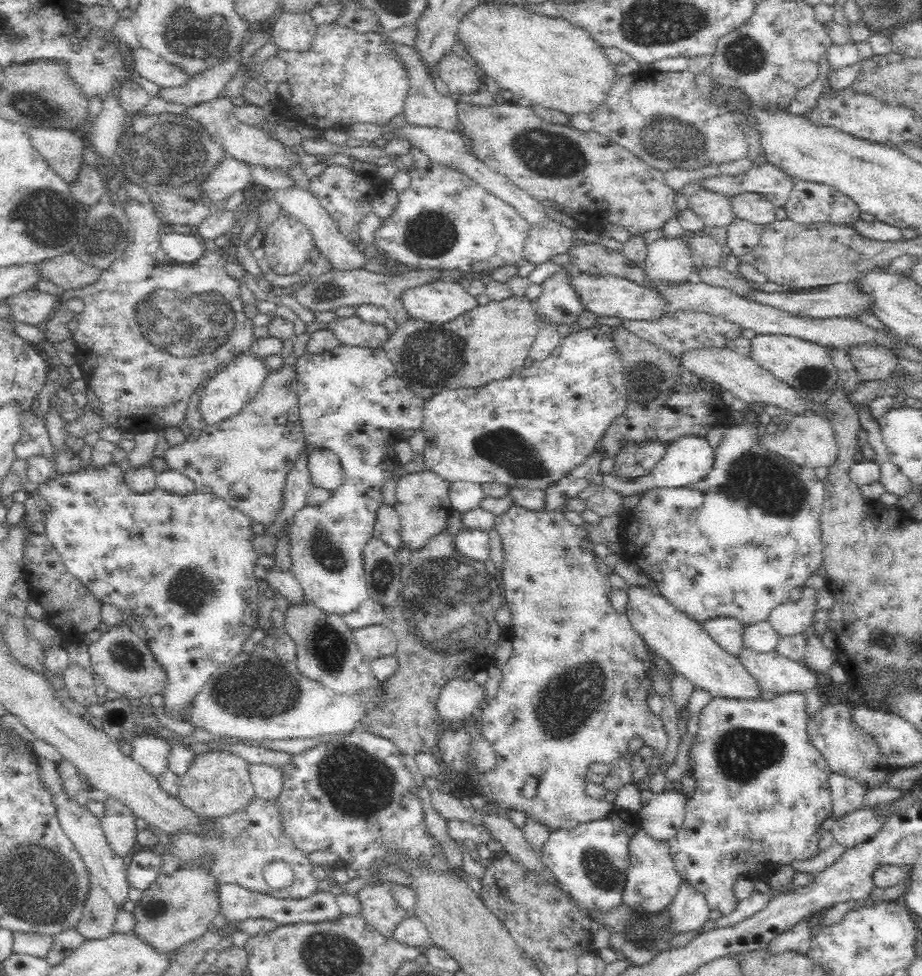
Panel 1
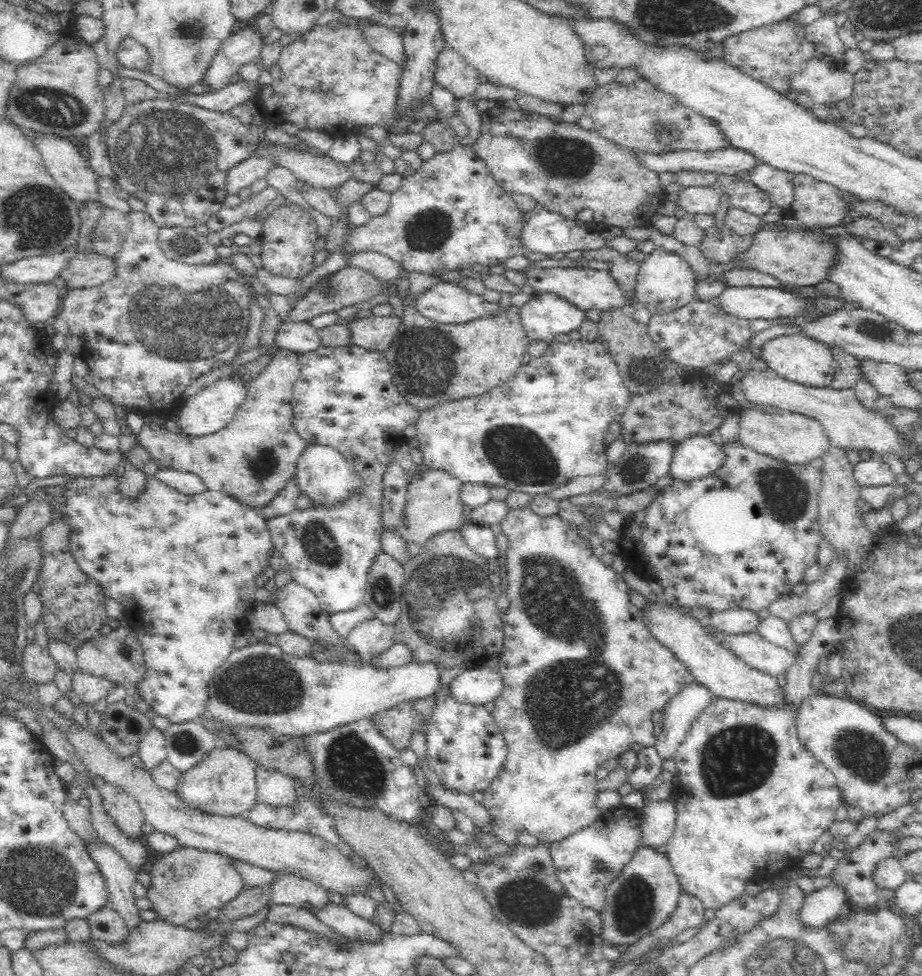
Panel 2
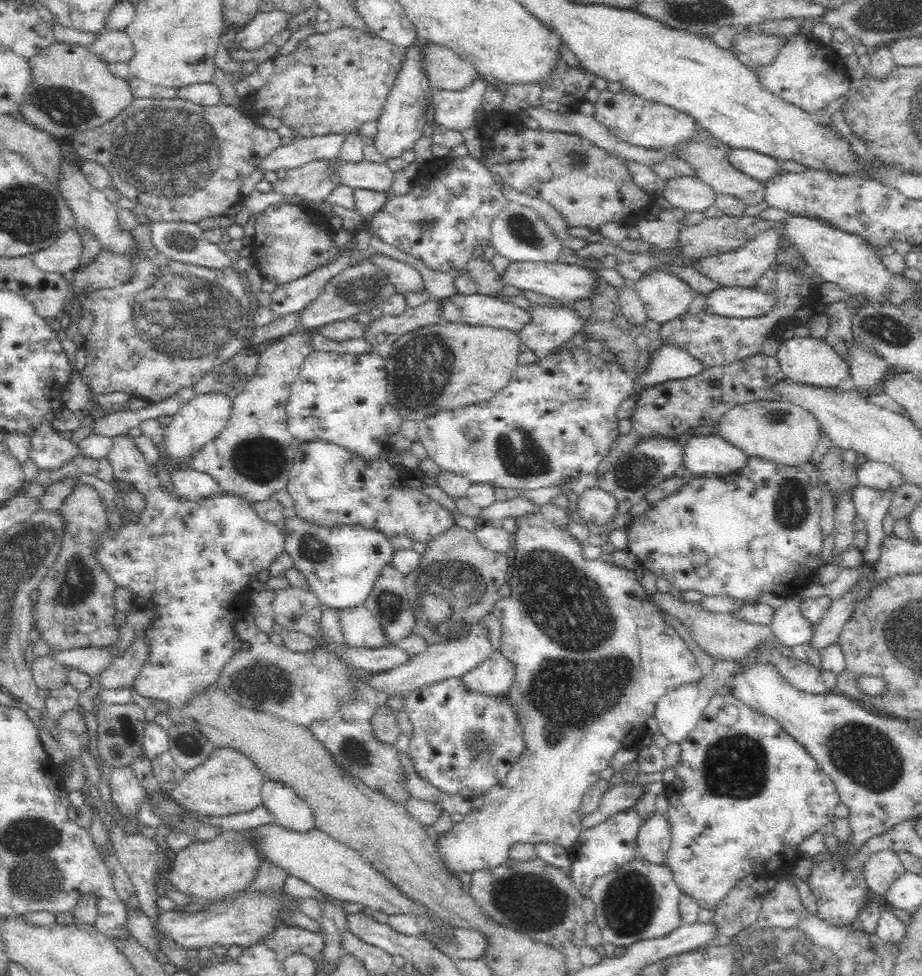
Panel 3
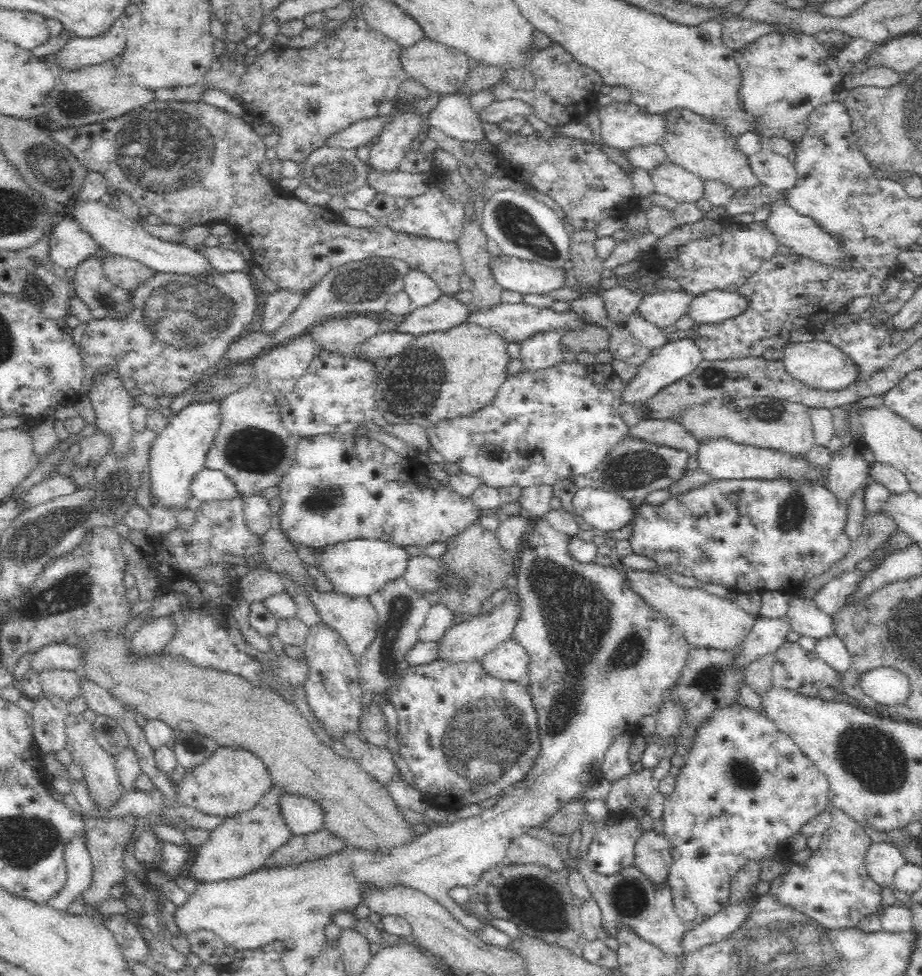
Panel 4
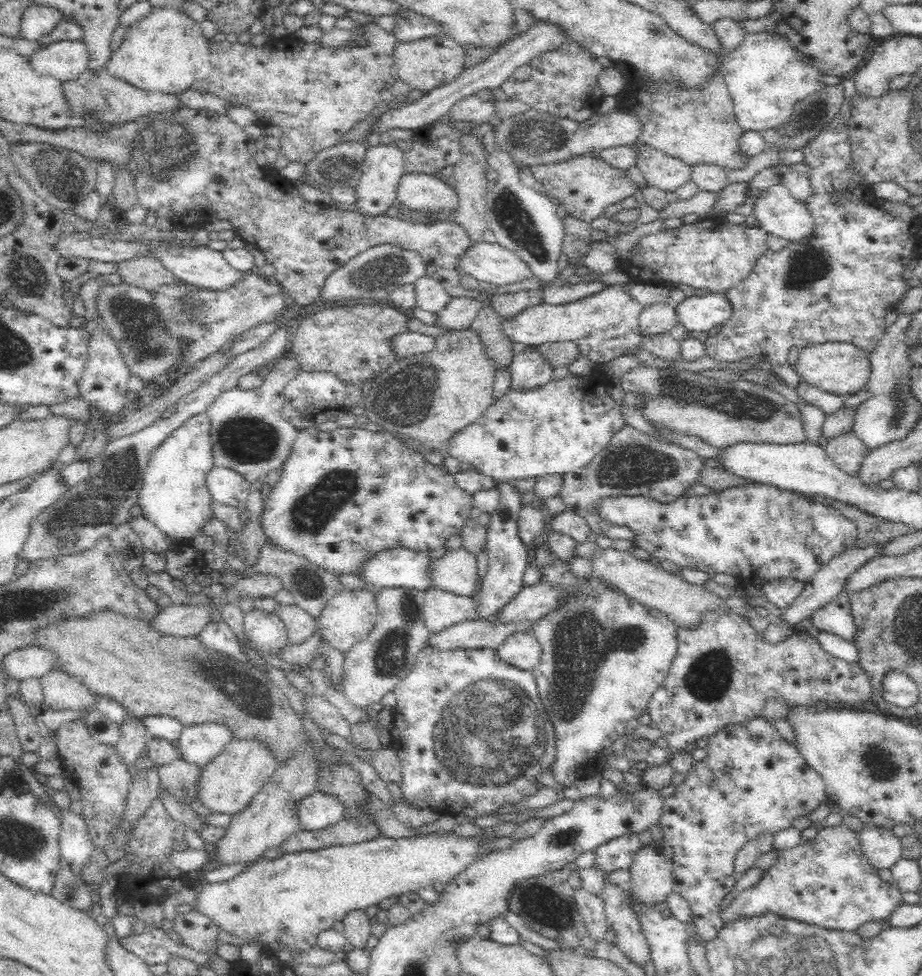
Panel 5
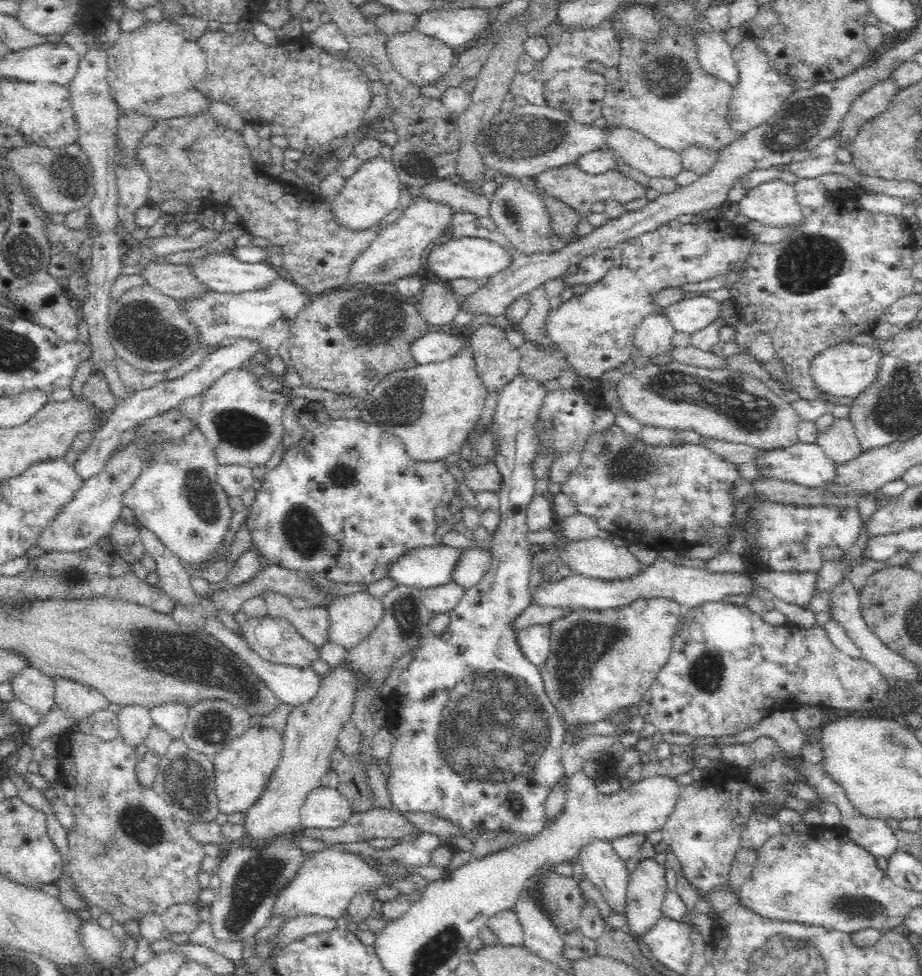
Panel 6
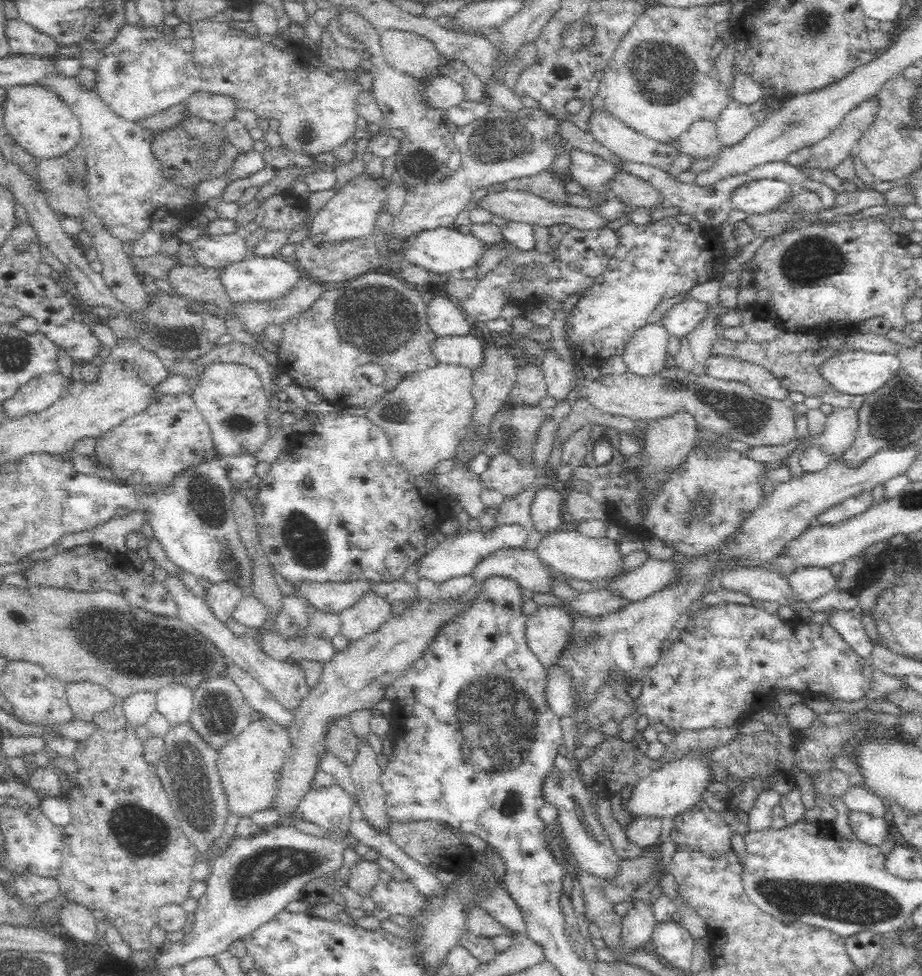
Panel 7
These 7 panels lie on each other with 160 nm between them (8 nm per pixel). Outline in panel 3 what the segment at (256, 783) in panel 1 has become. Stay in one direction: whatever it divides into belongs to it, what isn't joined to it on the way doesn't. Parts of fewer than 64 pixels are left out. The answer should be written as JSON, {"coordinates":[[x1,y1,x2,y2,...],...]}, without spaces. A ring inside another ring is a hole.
{"coordinates":[[265,779,262,802,263,807,272,815,274,825,298,833,316,828,310,805,281,782]]}

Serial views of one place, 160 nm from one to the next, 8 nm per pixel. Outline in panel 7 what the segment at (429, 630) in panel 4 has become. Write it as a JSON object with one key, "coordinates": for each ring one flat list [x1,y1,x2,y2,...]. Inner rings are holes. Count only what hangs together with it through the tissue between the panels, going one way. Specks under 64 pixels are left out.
{"coordinates":[[472,575,458,576,449,578,445,581,434,582,426,577,419,577,418,596,427,599,456,599,462,594,468,593,476,580]]}

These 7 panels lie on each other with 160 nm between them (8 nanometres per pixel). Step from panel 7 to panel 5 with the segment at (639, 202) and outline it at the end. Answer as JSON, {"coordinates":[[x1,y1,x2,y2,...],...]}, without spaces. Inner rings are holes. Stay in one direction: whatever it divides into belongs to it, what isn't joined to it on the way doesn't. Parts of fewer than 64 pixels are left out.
{"coordinates":[[594,153,584,154,559,164,539,165,530,169,542,191,555,202,564,205,568,214,586,222,594,222,604,214,606,207,628,196,634,196,638,190,636,182,626,175,625,170,600,162,600,158]]}

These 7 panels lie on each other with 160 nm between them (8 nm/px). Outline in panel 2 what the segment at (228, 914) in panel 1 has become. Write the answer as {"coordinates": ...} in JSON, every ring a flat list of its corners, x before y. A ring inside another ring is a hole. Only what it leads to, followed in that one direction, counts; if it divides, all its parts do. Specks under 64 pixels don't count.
{"coordinates":[[331,902,323,912,316,910,311,910,311,912,334,928,334,931,338,931,355,942,380,944,386,934,389,934,386,929,382,929,371,920,364,920,362,916,350,912,337,902]]}

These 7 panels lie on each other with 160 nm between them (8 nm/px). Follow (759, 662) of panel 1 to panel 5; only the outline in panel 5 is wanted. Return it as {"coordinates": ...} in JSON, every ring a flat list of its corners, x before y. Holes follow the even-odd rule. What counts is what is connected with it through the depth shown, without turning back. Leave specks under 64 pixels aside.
{"coordinates":[[612,546,601,548,588,558,588,562,592,566,590,576,610,584,614,589,644,606,666,613,678,627,690,626,706,609,725,605,724,600,712,592,708,592,705,588,701,590,702,585,690,584,679,575,664,570,654,561,641,560,628,551,620,551]]}

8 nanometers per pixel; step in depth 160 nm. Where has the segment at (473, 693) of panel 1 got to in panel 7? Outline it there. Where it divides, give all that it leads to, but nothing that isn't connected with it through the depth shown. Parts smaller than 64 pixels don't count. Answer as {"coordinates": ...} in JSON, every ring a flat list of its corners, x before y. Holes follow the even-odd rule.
{"coordinates":[[542,604,526,618,525,640,543,667,556,663,574,641,574,618,560,605]]}

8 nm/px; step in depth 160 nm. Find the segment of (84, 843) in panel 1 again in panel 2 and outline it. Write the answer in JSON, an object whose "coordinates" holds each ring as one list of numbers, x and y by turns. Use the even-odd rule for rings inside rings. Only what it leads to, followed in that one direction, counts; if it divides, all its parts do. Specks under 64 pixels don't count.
{"coordinates":[[102,840,98,845,87,845,87,850,106,880,113,910,124,920,130,931,138,928,144,918,140,916,140,908,136,906,131,889,137,880,136,875,120,859,120,854]]}

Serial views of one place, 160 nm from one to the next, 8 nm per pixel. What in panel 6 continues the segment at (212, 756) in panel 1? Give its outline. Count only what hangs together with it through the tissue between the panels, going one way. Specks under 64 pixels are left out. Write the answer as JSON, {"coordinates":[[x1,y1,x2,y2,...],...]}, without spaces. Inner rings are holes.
{"coordinates":[[256,723,212,757,220,812,227,815,244,813,256,804,282,758,283,748,284,739,278,730]]}

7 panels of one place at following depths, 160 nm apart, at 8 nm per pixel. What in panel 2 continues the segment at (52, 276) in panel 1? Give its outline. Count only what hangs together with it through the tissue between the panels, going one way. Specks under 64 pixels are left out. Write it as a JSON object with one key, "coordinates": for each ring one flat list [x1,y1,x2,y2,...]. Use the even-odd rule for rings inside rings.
{"coordinates":[[92,251,88,254,78,253,76,258,60,272,66,289,89,288,109,284,116,274,115,255,100,254]]}

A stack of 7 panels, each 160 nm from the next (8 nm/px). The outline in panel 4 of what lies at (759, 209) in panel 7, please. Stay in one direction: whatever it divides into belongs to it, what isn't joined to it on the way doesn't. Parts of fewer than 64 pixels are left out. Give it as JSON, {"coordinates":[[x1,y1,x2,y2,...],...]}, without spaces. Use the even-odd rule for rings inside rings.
{"coordinates":[[784,194,768,204,768,218,764,223,767,229,775,234,778,244,786,246,789,252,806,255,816,261,826,263,826,265,838,265,838,262,846,262,846,256,841,252,837,240,822,230,812,217,798,213,793,206,790,206]]}

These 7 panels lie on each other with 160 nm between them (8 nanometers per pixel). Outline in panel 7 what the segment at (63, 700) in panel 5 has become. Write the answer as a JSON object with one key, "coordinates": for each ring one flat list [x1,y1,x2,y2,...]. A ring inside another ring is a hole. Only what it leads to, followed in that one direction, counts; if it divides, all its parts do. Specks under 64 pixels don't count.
{"coordinates":[[86,681,66,683,66,695,74,711,74,718,86,722,91,722,98,712,104,712,119,702,109,688]]}

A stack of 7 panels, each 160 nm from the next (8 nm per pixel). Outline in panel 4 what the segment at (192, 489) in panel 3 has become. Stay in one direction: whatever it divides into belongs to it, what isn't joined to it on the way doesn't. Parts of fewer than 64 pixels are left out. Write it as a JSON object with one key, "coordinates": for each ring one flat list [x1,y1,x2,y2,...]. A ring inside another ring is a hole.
{"coordinates":[[204,468,202,472,194,476,192,489,194,498,206,503,240,499,242,496,232,478,222,471,209,468]]}

